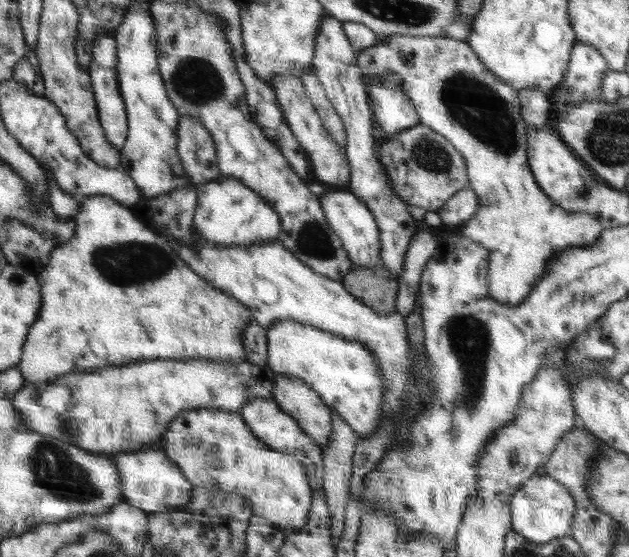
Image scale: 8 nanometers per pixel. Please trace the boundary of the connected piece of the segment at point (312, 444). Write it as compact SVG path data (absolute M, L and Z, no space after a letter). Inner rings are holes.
M254 398L248 401L238 412L243 417L243 421L247 423L249 429L253 431L253 434L259 440L262 440L265 445L272 449L277 449L286 455L297 457L297 460L301 461L305 469L305 475L307 475L307 483L313 489L312 494L315 494L317 489L322 488L324 483L322 448L317 445L317 441L313 437L309 437L299 427L295 418L289 415L289 413L286 413L273 398Z

